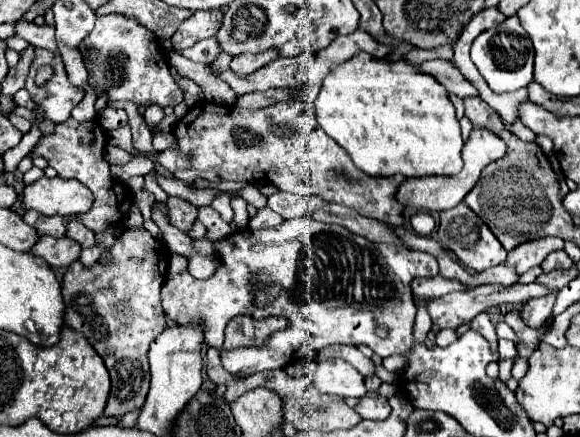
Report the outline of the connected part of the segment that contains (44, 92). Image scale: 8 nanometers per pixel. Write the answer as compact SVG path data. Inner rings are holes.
M35 49L35 59L29 69L29 77L25 83L25 89L31 93L31 99L41 103L45 109L47 119L59 123L65 121L71 115L71 109L83 99L85 91L81 87L73 87L67 81L65 65L59 57L49 53L47 49ZM49 65L53 69L53 77L45 85L35 83L35 75L41 67Z

